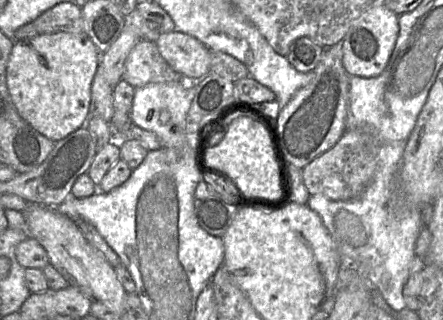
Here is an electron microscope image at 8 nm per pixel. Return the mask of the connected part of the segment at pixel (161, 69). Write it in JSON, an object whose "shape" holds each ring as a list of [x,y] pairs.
{"shape":[[[142,39],[128,55],[122,78],[134,88],[184,79],[162,58],[155,42]]]}

